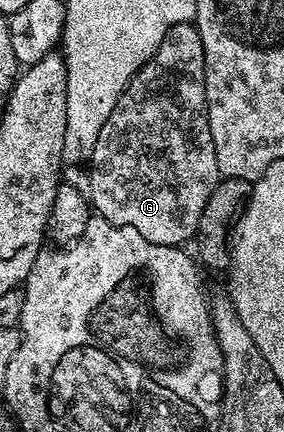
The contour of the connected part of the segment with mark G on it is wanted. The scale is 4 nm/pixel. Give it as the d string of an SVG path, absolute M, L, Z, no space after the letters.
M193 23L172 26L153 58L131 78L96 138L89 168L88 199L97 215L116 226L140 230L148 242L182 246L185 240L195 239L200 214L216 190L220 173L206 109L204 46Z

